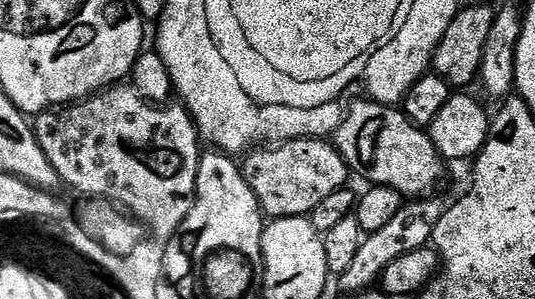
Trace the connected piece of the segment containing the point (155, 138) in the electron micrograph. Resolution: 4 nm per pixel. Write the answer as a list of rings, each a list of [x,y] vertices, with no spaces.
[[[114,84],[73,104],[47,108],[33,119],[32,125],[48,164],[52,164],[63,183],[86,194],[82,196],[105,196],[161,240],[169,240],[181,229],[194,203],[200,157],[198,129],[185,106],[147,102],[129,85]]]

